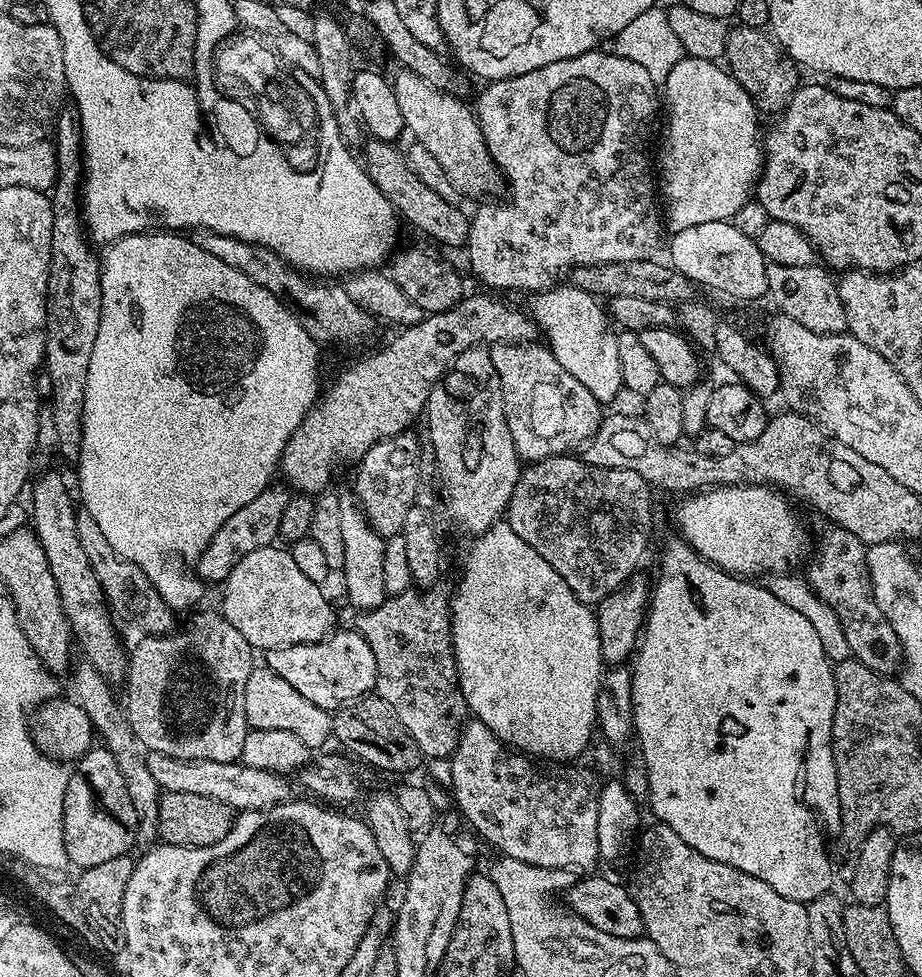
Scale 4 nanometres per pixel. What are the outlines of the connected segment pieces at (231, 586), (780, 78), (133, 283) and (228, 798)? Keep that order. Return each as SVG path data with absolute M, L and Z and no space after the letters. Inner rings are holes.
M269 546L246 554L246 558L230 570L223 588L222 615L253 649L316 644L333 631L336 616L331 602L324 597L325 589L302 574L287 547Z
M733 27L727 33L723 59L728 60L727 71L748 92L752 103L761 113L783 112L802 80L796 73L797 65L785 55L780 45L767 31L759 28Z
M149 230L135 236L122 236L102 256L100 285L102 286L102 318L98 322L98 338L94 338L94 354L90 354L90 370L86 374L86 398L82 414L82 446L80 459L75 465L80 479L79 503L98 522L103 537L124 559L140 566L158 594L169 608L192 610L204 596L205 585L199 576L184 576L184 560L195 562L206 550L206 546L218 534L222 522L230 514L238 514L242 506L254 502L273 483L272 475L278 472L280 455L290 442L294 430L312 408L318 395L316 388L316 352L318 346L302 330L302 324L270 294L262 290L258 282L250 282L246 274L226 266L214 254L206 254L193 239L172 230Z
M145 751L144 758L151 777L164 792L202 794L206 798L214 798L214 802L230 806L237 813L287 804L294 796L291 786L282 781L285 779L277 773L258 770L254 766L246 766L234 760L230 762L176 760L170 754L149 751Z

